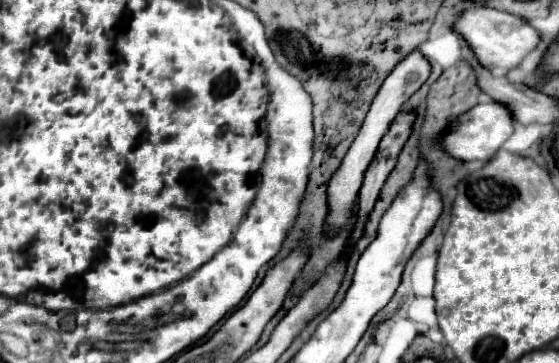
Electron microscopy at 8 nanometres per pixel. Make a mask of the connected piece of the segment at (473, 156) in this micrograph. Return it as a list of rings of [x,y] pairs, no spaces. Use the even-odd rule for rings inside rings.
[[[486,100],[474,106],[472,110],[468,110],[468,114],[462,114],[460,118],[456,118],[452,126],[448,126],[448,132],[442,134],[442,150],[450,158],[456,158],[460,162],[488,162],[512,134],[514,130],[512,122],[514,120],[506,106],[494,100]]]

